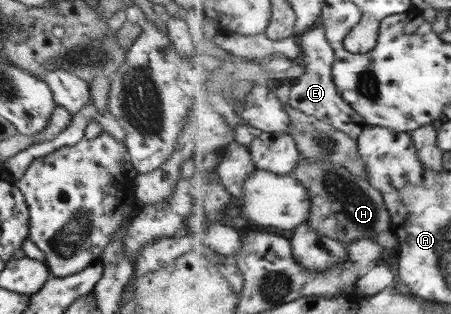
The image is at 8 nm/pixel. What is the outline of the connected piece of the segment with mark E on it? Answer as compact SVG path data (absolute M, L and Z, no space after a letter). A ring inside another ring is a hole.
M322 21L316 22L312 29L308 29L298 38L301 46L301 57L305 63L306 73L298 77L290 87L288 103L294 108L312 115L340 131L358 139L360 134L370 125L338 92L333 78L333 63L336 61L334 48L328 42L326 26Z

